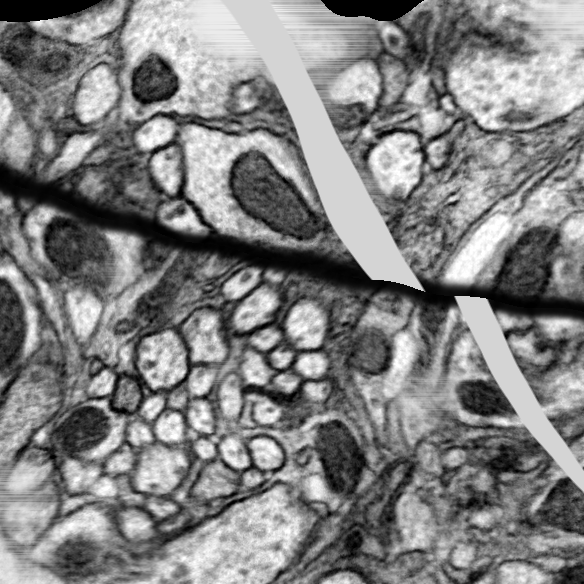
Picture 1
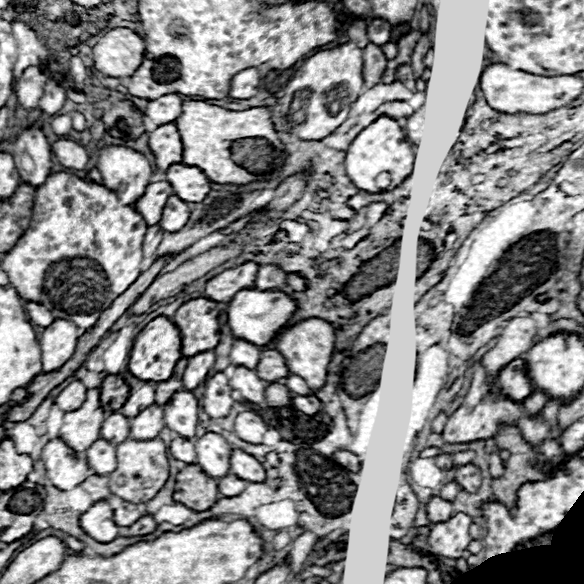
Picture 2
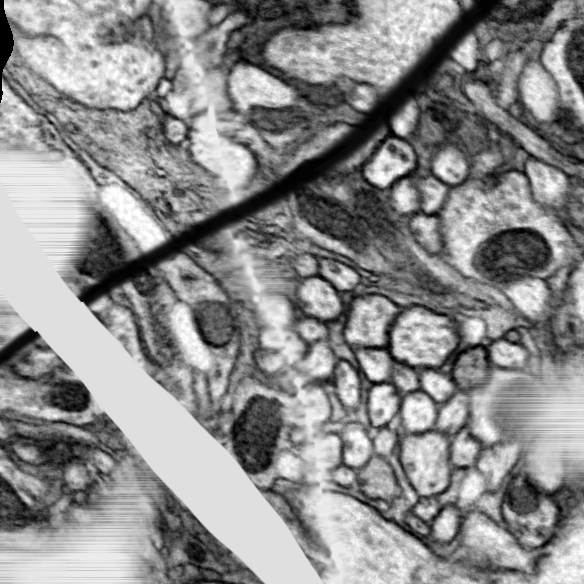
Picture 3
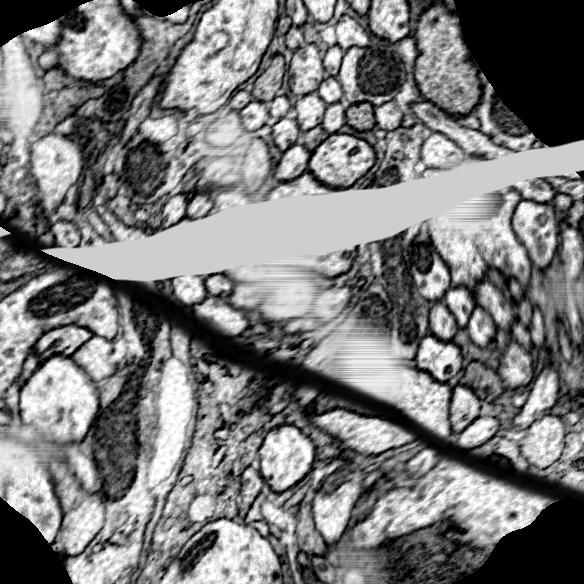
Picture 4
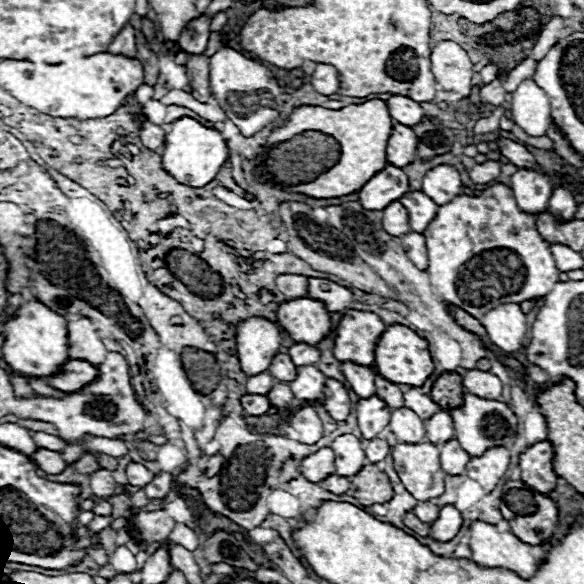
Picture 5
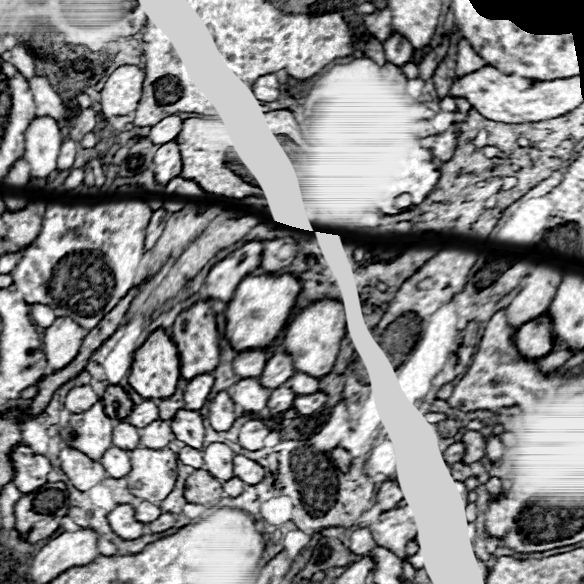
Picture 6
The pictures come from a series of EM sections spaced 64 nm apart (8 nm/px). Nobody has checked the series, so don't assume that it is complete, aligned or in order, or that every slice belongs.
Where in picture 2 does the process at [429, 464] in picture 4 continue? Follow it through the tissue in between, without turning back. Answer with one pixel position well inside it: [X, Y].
[244, 86]

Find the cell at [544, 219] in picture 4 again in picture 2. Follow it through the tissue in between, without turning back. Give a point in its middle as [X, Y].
[32, 156]

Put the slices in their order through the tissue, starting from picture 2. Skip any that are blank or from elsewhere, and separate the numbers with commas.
2, 6, 5, 3, 1, 4

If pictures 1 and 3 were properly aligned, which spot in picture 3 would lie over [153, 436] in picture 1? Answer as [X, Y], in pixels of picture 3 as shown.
[436, 423]

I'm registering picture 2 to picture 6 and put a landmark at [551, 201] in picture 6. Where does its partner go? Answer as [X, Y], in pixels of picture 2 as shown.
[533, 206]

